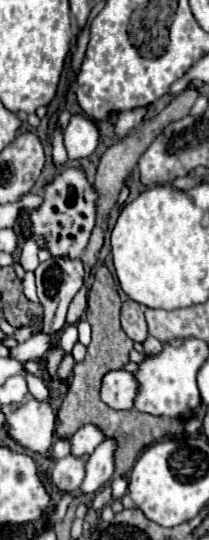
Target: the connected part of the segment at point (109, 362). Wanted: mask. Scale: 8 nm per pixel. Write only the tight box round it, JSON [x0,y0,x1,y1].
[57,265,185,477]

